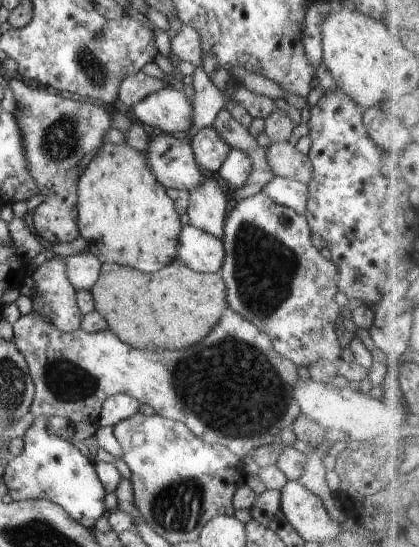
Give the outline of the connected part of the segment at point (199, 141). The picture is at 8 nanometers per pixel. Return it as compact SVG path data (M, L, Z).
M215 126L201 129L191 139L190 144L195 161L205 173L215 173L227 159L232 148L218 134Z

